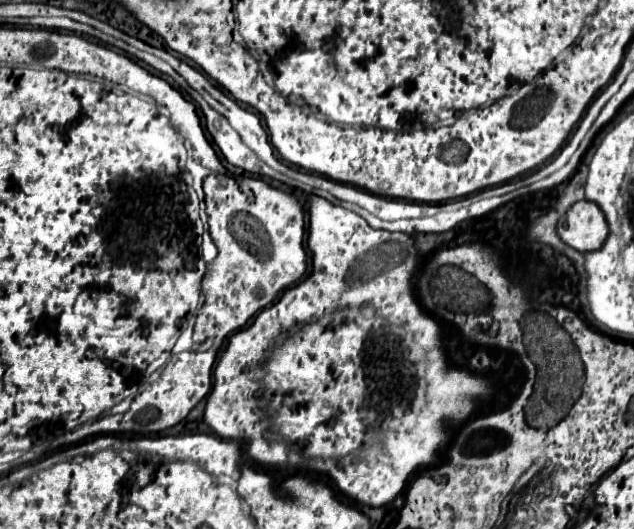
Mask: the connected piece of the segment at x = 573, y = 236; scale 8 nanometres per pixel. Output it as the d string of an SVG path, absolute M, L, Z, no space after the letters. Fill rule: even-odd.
M578 201L568 209L558 225L560 239L576 251L588 253L604 245L608 237L608 223L600 207L592 201Z

